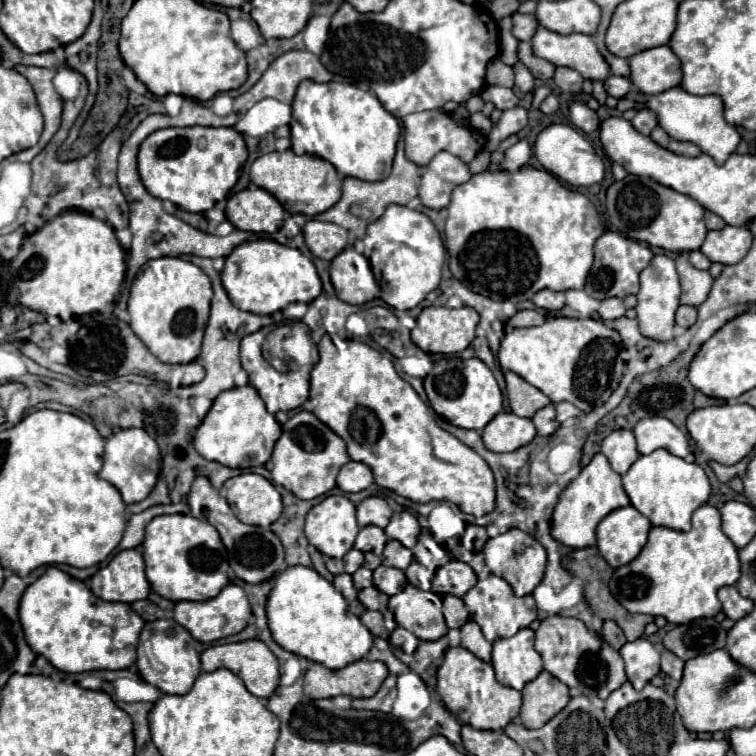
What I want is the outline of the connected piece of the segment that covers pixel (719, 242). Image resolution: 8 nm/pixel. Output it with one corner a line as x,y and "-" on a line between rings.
726,225
720,231
708,231
700,251
710,261
732,265
744,259
744,255
748,253
748,247
752,247
752,241
754,241
754,235
746,227

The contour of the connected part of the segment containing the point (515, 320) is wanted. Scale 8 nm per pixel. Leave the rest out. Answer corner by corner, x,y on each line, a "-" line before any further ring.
518,311
508,321
508,325
512,325
512,327
536,327
536,325
542,325
544,321
546,321
546,315
542,311

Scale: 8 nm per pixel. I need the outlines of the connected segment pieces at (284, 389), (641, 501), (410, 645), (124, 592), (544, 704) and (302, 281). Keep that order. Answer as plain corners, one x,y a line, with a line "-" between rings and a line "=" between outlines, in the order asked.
274,325
270,327
262,327
260,331
252,333
252,335
246,335
240,343
240,361
242,361
242,367
244,371
248,373
250,377
250,385
256,387
258,395
264,399
266,403
266,409
270,413
278,413
278,411
292,411
292,409
298,409
306,399
308,399
308,389
310,389
310,365
302,367
302,369
296,369
296,371
288,371
288,373
280,373
276,371
270,363
264,361
262,357
262,343
264,343
264,337
274,329
=
656,449
650,455
642,455
622,477
622,485
630,503
650,519
652,525
670,527
676,531
690,531
692,513
704,505
710,497
710,481
704,469
696,463
686,463
684,459
=
396,627
392,631
392,635
390,635
390,643
394,643
400,649
404,649
406,653
412,653
416,649
416,645
418,645
418,639
410,631
406,631
404,627
=
138,549
120,551
106,567
100,567
90,579
90,589
104,601
134,603
146,599
150,583
144,575
144,561
=
542,671
532,683
526,683
522,689
522,709
520,721
528,729
538,729
552,715
560,713
568,705
568,687
552,677
548,671
=
258,239
252,243
238,245
226,257
222,285
230,301
238,309
258,315
272,315
274,311
280,311
294,301
310,303
322,293
322,281
316,273
314,263
298,249
280,245
272,239

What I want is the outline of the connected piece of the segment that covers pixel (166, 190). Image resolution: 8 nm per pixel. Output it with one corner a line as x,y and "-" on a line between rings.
168,127
154,131
144,139
144,143
138,149
138,171
144,187
150,195
162,201
172,201
184,211
190,213
204,213
210,211
218,201
226,199
230,189
236,185
240,169
244,161
248,159
246,143
240,133
236,133
232,127

